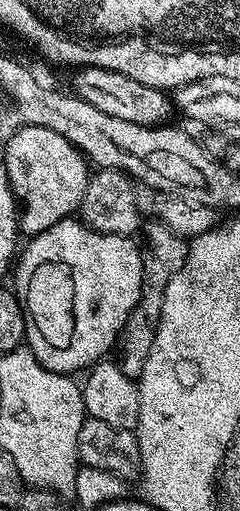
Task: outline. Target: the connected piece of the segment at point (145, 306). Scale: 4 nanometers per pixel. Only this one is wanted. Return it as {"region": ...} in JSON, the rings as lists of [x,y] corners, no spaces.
{"region":[[[150,219],[144,225],[145,244],[141,248],[141,261],[143,262],[143,282],[139,302],[135,302],[135,310],[127,314],[127,322],[123,322],[123,330],[117,335],[115,345],[115,362],[123,370],[123,374],[137,378],[140,377],[143,366],[147,366],[147,358],[151,354],[151,346],[155,342],[155,334],[161,317],[163,294],[167,290],[167,282],[175,278],[175,274],[183,266],[189,253],[186,237],[175,234],[160,220]]]}

